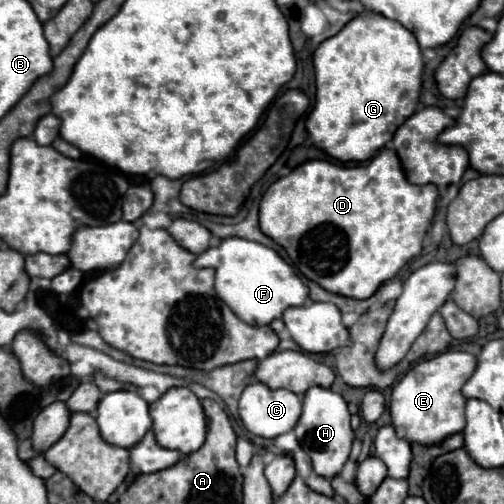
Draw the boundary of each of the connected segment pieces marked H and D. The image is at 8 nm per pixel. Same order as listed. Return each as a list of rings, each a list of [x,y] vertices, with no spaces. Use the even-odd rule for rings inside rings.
[[[312,386],[306,396],[304,396],[304,412],[294,428],[302,450],[312,458],[314,472],[320,474],[322,478],[334,478],[340,474],[342,466],[348,460],[352,442],[354,442],[354,432],[350,428],[350,412],[346,400],[322,386]]]
[[[380,150],[370,162],[366,164],[358,164],[358,166],[342,166],[342,164],[334,164],[334,162],[328,162],[328,160],[310,160],[310,162],[304,162],[300,164],[298,168],[294,168],[288,176],[276,180],[262,196],[262,202],[260,202],[260,228],[266,236],[270,236],[274,242],[278,242],[280,246],[284,246],[284,250],[288,252],[288,256],[292,258],[294,266],[310,280],[318,282],[320,286],[324,286],[326,290],[336,290],[336,294],[348,294],[348,298],[370,298],[376,288],[394,278],[398,274],[398,270],[408,262],[412,260],[414,256],[418,256],[422,252],[422,240],[424,240],[424,234],[428,230],[428,226],[432,224],[434,220],[434,214],[436,214],[436,200],[438,200],[438,188],[434,184],[426,184],[426,186],[416,186],[416,184],[410,184],[408,178],[406,178],[406,172],[400,164],[400,158],[396,156],[394,150]]]

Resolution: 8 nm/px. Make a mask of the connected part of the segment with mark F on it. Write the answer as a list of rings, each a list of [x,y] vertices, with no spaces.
[[[244,238],[222,240],[220,246],[208,248],[204,254],[200,254],[194,266],[216,270],[216,294],[222,302],[228,302],[240,320],[252,326],[266,326],[272,320],[282,318],[284,310],[304,306],[310,296],[308,286],[276,250]]]

